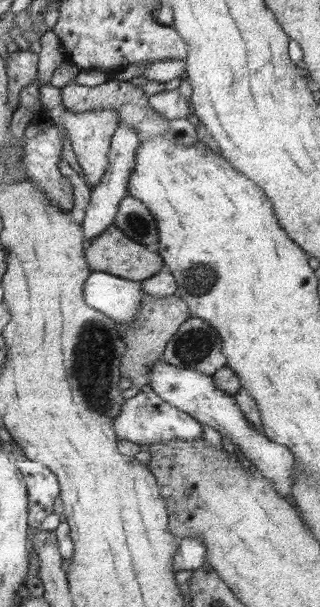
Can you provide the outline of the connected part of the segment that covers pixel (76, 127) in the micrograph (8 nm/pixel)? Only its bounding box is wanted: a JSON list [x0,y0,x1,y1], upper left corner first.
[40,84,119,189]

